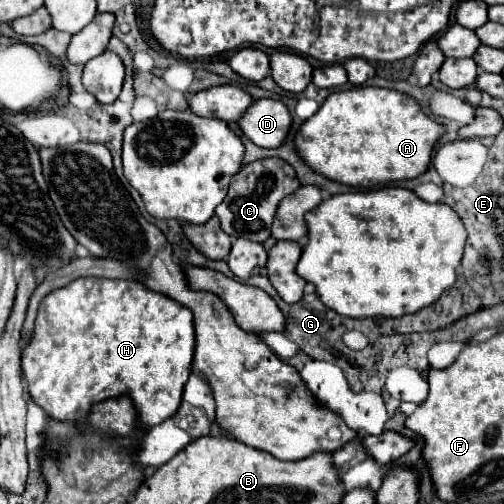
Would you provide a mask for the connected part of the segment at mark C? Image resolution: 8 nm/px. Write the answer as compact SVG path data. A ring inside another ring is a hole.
M267 157L267 159L253 161L249 165L243 165L243 169L231 179L227 197L215 209L221 221L221 229L233 239L243 237L249 241L263 243L269 237L269 227L273 225L281 199L295 193L299 187L301 183L297 179L295 169L279 157Z

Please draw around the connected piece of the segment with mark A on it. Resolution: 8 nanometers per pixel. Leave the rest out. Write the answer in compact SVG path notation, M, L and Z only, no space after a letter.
M353 87L331 93L321 109L301 125L295 137L295 145L301 159L309 163L317 173L345 185L373 187L387 181L403 181L423 175L429 169L431 151L443 133L445 127L431 119L419 101L411 95L381 87Z

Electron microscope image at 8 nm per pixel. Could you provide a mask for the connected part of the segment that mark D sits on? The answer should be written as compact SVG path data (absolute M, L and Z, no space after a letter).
M257 99L239 119L241 131L259 147L277 149L289 135L293 117L279 99Z

